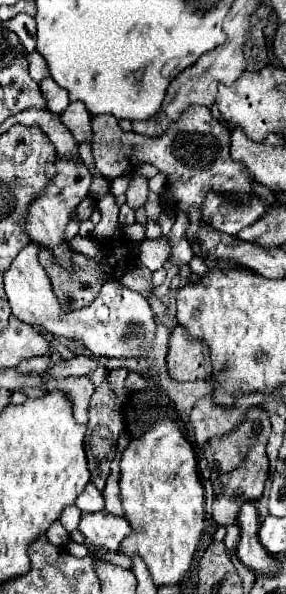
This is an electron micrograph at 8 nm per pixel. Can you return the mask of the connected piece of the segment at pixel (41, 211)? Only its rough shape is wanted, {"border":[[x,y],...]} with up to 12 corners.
{"border":[[77,157],[57,173],[21,219],[31,241],[69,267],[65,225],[87,197],[91,173]]}

